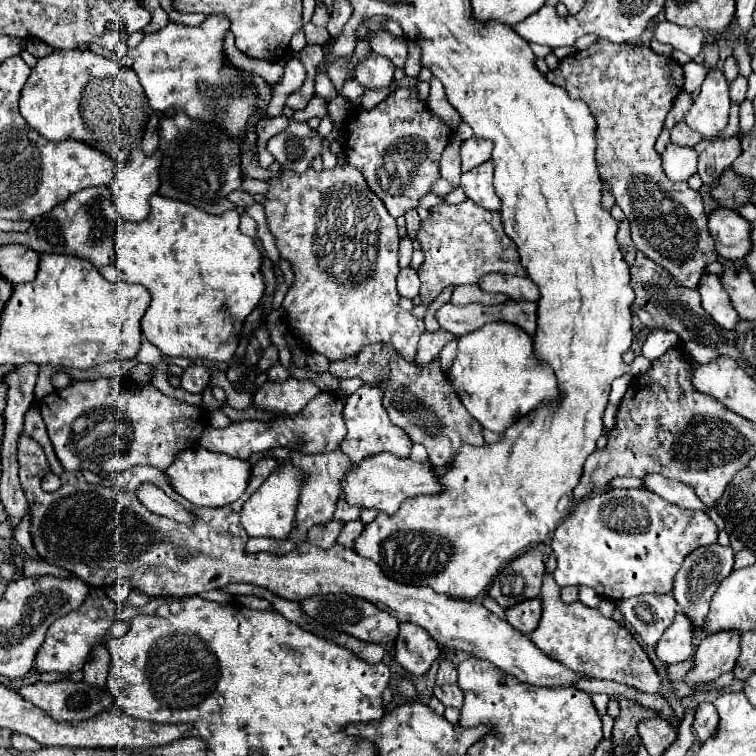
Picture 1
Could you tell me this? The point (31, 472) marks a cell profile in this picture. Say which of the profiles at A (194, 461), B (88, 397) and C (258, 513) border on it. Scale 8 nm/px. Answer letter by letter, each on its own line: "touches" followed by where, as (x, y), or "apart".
A: touches (205, 506)
B: touches (145, 464)
C: touches (299, 495)

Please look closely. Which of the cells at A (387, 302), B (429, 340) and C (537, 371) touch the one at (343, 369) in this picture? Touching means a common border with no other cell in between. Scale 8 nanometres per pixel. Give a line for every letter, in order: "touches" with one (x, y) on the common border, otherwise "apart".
A: touches (371, 343)
B: touches (424, 366)
C: touches (462, 403)

